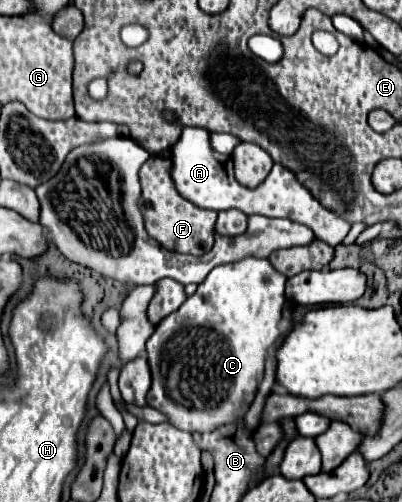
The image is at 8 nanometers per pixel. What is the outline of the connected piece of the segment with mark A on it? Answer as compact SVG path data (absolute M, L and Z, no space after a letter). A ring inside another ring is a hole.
M183 127L181 139L171 147L171 163L173 163L171 179L177 193L201 209L213 209L213 211L239 209L245 215L257 213L267 217L285 217L301 225L307 225L317 239L323 239L333 247L343 241L343 237L351 227L347 221L339 219L333 211L325 211L325 207L317 199L313 199L313 195L305 187L301 187L295 175L291 175L291 171L287 171L279 163L273 165L269 177L257 189L247 189L239 185L237 179L233 177L231 157L211 151L209 133L203 129Z

